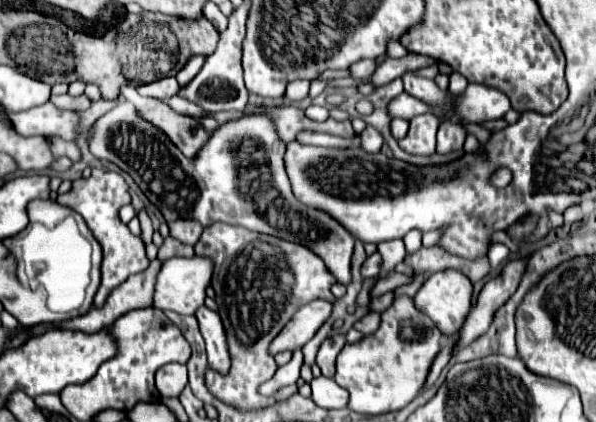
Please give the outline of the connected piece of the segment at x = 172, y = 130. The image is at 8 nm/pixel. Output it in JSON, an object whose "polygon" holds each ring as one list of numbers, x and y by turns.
{"polygon":[[128,91,126,99,132,101,138,117,150,121,156,129,162,129,162,133,166,133,186,157,194,157,210,139,210,133,202,127,198,119,176,113,174,109,170,109,170,105,162,101,142,97,136,91]]}

